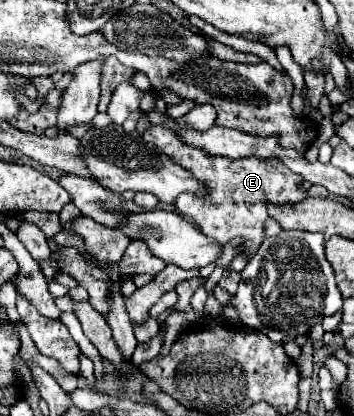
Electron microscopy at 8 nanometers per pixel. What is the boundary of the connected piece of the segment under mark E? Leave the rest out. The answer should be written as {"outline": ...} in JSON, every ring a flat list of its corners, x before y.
{"outline":[[151,125,142,134,142,138,154,144,172,162,190,170,190,174,206,186,204,196,196,196,192,192,180,194,174,202,176,210,194,224,198,224,198,228,206,236,212,236,222,244,226,244,234,236,246,238,244,252,250,256,254,256,254,250,258,250,258,246,264,240,264,220,268,218,266,202,272,200,274,204,284,204,284,202,298,202,308,196,306,190,300,188,302,178,298,174,292,174,292,170,288,170,284,164,278,164,276,158,260,160,256,156,248,156,232,160,226,156,212,156,202,148,184,144,174,130,169,130,165,126]]}

